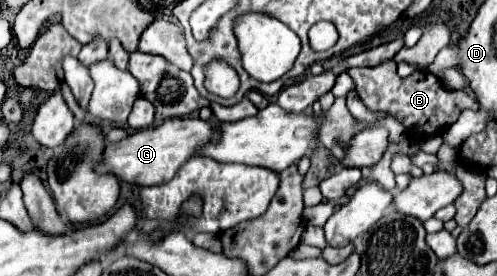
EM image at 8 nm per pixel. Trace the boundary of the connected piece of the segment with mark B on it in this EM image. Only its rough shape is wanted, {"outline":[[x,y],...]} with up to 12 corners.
{"outline":[[394,60],[350,68],[362,102],[412,132],[438,114],[478,108],[427,70],[400,78]]}

